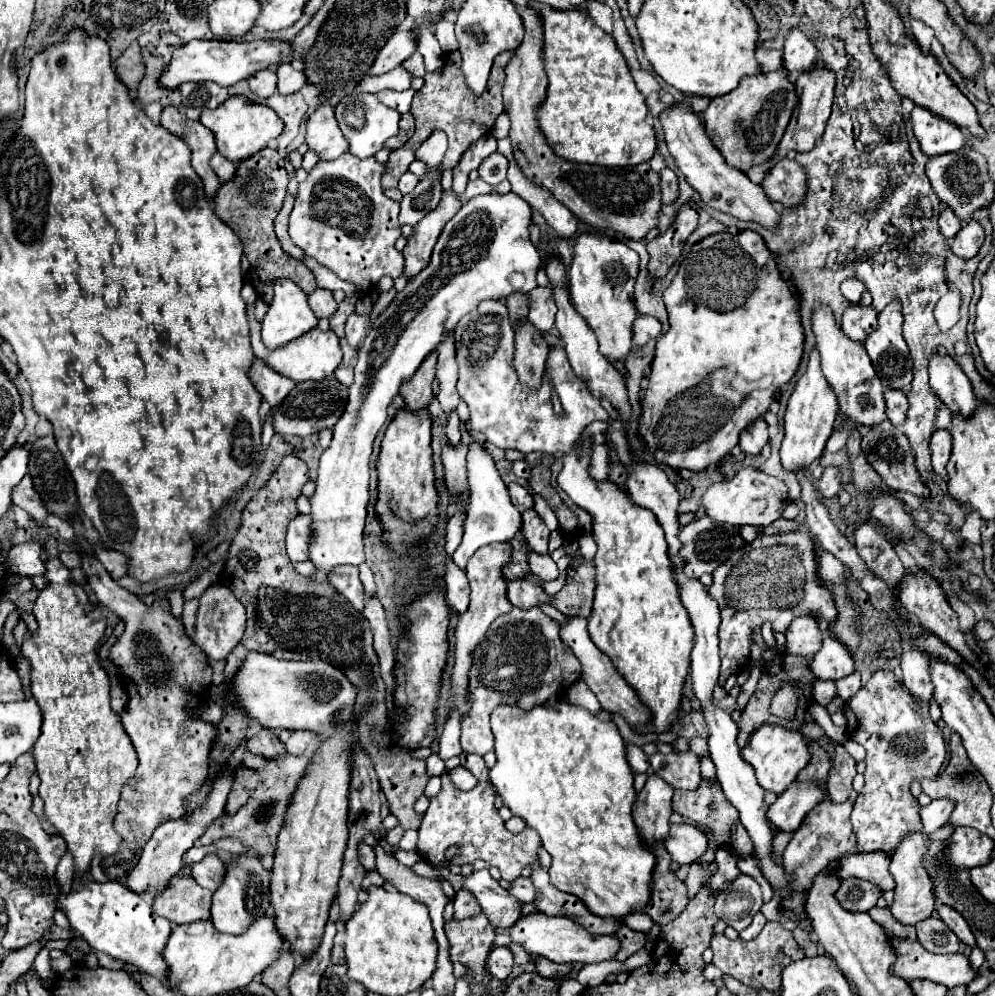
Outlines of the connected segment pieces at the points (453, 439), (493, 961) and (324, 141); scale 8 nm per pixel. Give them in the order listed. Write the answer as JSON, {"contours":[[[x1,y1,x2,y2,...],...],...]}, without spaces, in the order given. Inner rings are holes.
{"contours":[[[452,411,448,415,448,425,446,425,446,435,450,439,450,443,458,443,460,441,460,419,458,419,458,413]],[[494,947,488,957,488,973,496,979,506,979,512,973,514,957,508,947]],[[330,103,320,105,310,117,306,127,306,143,318,153,320,159,330,161,348,151,348,139,340,131,334,109]]]}

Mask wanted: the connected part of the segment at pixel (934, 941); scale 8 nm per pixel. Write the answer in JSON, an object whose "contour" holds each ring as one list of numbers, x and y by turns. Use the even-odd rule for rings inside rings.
{"contour":[[928,917,916,925,918,941,924,945,924,949,932,953,958,953,960,941,958,937,940,921,940,917]]}

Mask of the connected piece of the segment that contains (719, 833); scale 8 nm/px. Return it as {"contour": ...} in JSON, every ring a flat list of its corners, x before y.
{"contour":[[702,781,696,791,674,791,672,811,702,827,710,827,716,843,730,843,730,827,738,821,738,809,726,801,718,783]]}

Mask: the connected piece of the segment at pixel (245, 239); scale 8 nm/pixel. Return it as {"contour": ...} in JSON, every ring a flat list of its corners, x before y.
{"contour":[[262,149,258,151,254,157,242,161,238,165,236,177,228,183,222,183,216,197,212,199,216,215,234,229,234,233,240,237,240,241,244,243,244,253,248,255,252,267,250,267,250,275,252,275,252,285,258,293,258,297,264,303,272,303,272,289,274,283,280,277,288,277,292,279,304,293,312,293,316,289,316,281,314,281,314,273,298,259,290,257,288,253,284,253,278,245,278,239,274,235,274,219,282,207,284,195,286,195,286,185,288,185,288,173,284,169,284,159,278,155,276,149]]}

